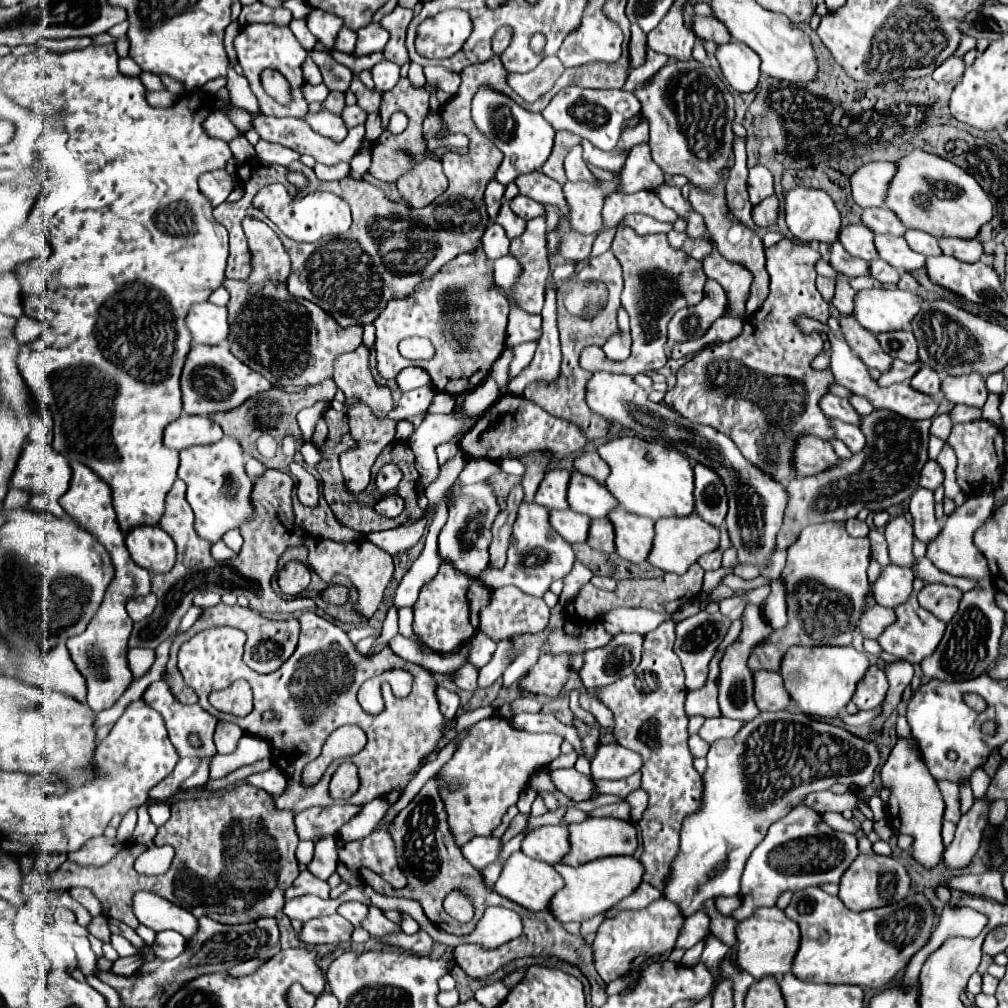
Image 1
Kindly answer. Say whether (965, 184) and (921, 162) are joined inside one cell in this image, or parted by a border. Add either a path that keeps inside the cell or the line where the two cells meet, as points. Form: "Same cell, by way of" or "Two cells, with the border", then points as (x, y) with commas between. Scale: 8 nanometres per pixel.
Same cell, by way of (943, 169)

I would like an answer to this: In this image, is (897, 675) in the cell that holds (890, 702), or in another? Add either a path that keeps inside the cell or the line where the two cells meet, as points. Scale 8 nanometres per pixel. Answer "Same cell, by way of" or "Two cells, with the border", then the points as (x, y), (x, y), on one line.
Same cell, by way of (894, 689)

